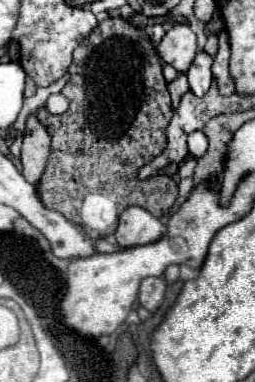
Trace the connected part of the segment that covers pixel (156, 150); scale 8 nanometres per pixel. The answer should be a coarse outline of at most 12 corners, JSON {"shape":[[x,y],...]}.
{"shape":[[121,17],[81,41],[37,117],[43,205],[89,193],[157,217],[177,199],[139,169],[173,109],[147,33]]}

